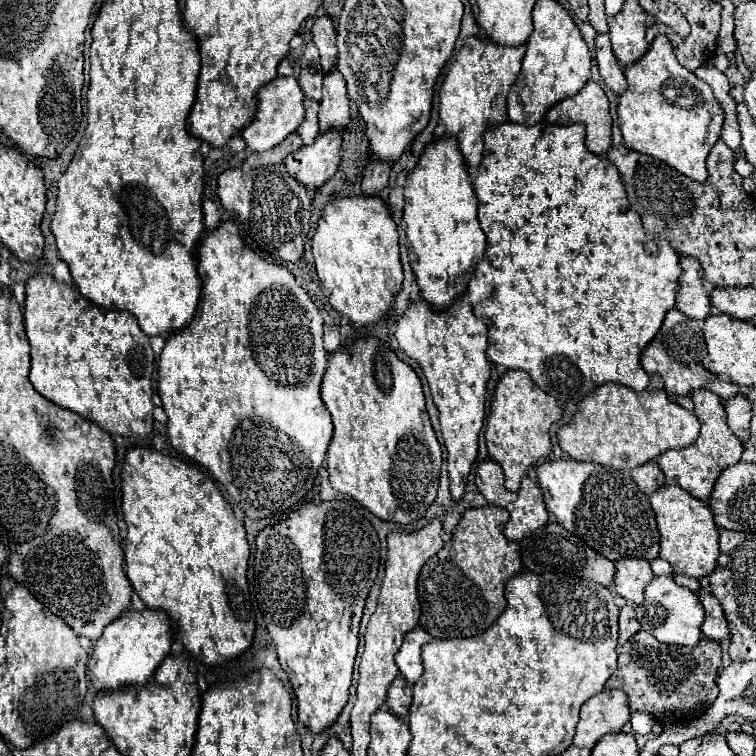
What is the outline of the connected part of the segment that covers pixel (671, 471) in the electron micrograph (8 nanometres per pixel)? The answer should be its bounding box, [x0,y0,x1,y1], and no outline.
[657,388,743,502]

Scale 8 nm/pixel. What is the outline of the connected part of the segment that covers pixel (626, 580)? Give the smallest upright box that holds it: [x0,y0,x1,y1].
[615,558,653,604]

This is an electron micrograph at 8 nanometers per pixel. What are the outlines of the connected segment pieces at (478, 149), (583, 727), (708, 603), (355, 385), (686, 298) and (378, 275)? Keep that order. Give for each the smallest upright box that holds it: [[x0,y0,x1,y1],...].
[[439,38,525,170],[573,690,631,748],[699,590,731,642],[321,338,441,526],[677,256,711,320],[313,198,403,328]]

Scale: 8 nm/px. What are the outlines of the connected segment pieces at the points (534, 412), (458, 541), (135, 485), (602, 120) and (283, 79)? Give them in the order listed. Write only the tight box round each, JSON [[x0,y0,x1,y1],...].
[[485,370,563,492],[419,506,519,638],[123,446,255,666],[545,80,611,154],[241,76,305,152]]

